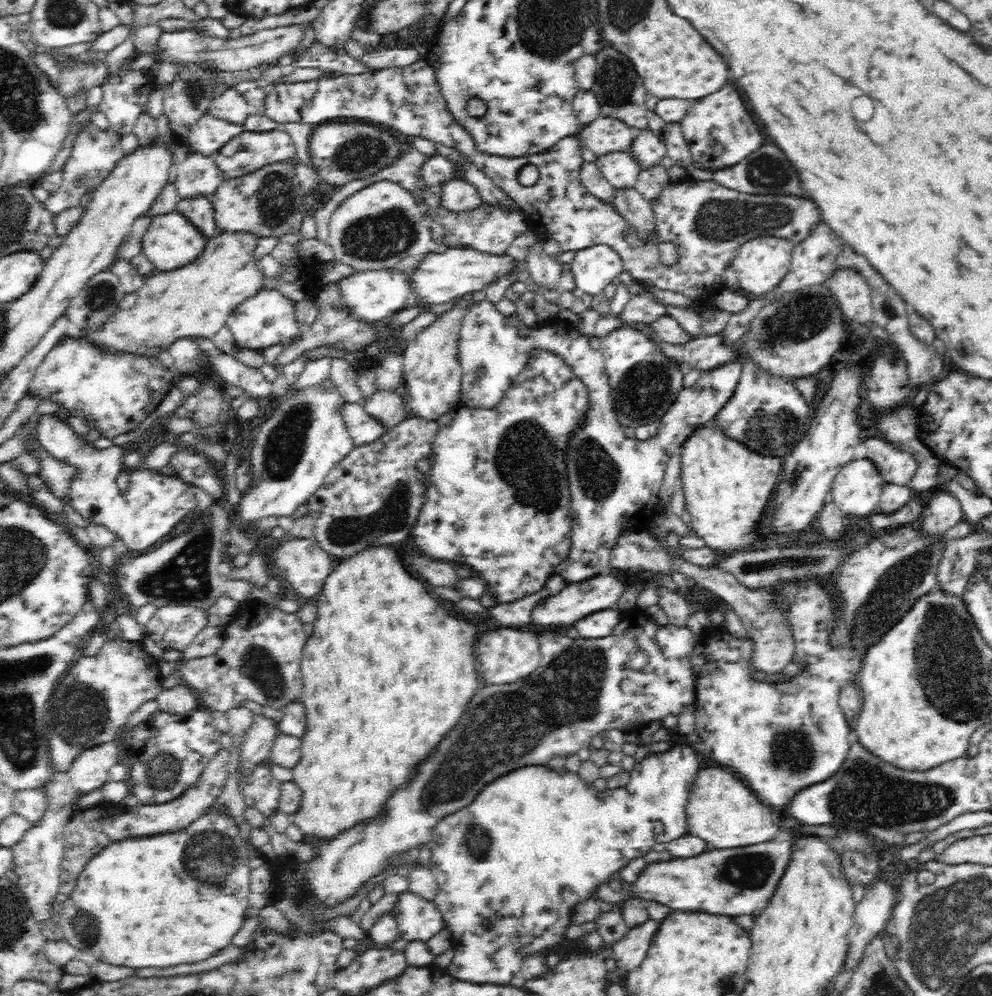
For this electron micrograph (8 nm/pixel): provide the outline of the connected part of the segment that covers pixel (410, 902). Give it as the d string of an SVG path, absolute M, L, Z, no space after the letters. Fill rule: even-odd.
M410 890L398 895L394 909L398 919L399 936L404 941L426 943L447 927L435 903Z

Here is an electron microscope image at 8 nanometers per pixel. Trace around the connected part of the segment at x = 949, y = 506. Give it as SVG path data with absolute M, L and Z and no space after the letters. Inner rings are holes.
M935 492L931 494L923 517L915 526L924 536L938 537L962 520L963 510L957 498L949 492Z

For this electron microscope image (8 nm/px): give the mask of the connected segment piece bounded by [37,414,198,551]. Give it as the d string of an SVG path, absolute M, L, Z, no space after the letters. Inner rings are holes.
M52 414L46 415L42 416L38 422L37 441L58 462L67 464L75 470L69 478L71 505L87 522L106 526L124 542L128 550L141 551L162 542L176 524L194 512L198 502L191 491L190 483L179 476L167 476L159 474L156 470L138 466L137 470L128 471L130 484L126 484L126 488L118 488L116 479L119 473L124 471L122 448L110 445L108 450L100 450L92 445L92 441L82 440L80 432L76 424L69 419L62 421Z

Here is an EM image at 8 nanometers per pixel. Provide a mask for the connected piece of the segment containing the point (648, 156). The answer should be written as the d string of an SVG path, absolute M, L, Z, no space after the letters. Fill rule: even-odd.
M648 128L636 132L636 138L628 150L640 170L650 170L662 162L667 156L666 147L662 140L652 134Z

